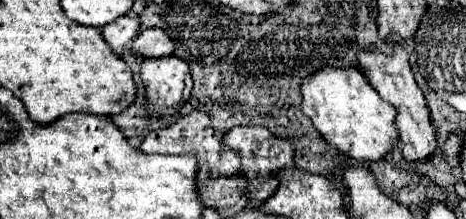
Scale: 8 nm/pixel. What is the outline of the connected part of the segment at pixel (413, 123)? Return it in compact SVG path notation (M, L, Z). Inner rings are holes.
M396 47L392 57L382 55L378 51L364 53L360 57L360 67L362 67L366 79L370 81L370 85L378 91L378 95L396 107L394 125L404 143L404 147L402 147L404 159L406 161L428 161L436 149L436 129L432 127L432 117L430 117L430 109L426 105L426 99L412 77L408 53L402 47Z

